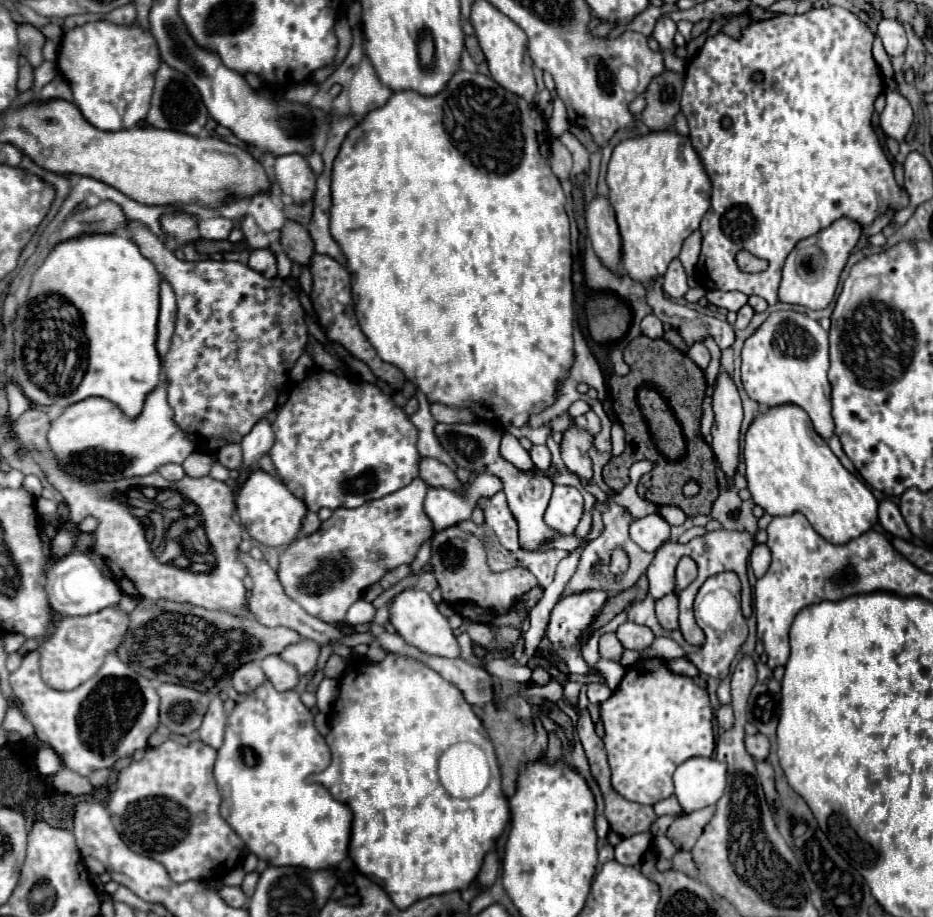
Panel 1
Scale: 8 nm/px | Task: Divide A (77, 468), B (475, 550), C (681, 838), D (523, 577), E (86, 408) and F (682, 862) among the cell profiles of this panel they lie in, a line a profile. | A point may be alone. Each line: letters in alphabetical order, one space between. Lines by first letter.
A E
B D
C
F

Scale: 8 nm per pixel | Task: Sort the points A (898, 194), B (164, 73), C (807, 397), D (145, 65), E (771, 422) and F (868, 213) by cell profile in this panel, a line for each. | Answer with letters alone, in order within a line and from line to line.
A F
B
C
D
E

